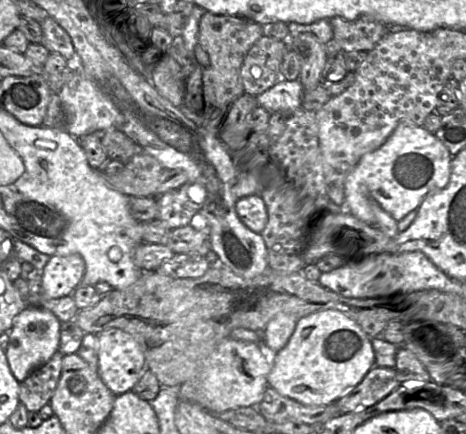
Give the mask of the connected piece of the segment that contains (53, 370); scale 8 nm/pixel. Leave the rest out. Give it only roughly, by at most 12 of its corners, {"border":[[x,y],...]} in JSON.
{"border":[[63,356],[20,382],[19,400],[28,411],[49,404],[59,382]]}

